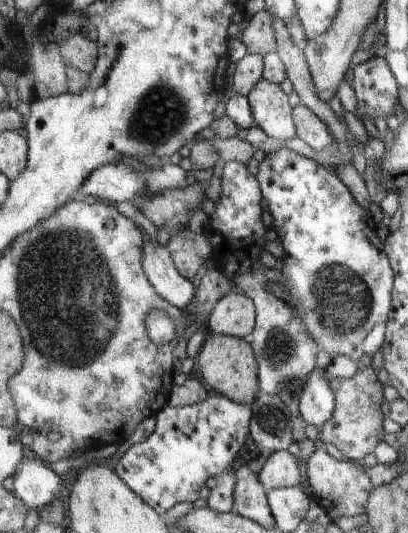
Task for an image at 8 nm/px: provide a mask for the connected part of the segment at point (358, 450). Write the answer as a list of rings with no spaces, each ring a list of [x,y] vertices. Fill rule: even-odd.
[[[371,365],[358,370],[351,378],[329,378],[331,387],[337,396],[337,408],[334,416],[321,428],[320,439],[325,444],[334,444],[345,459],[363,460],[369,452],[373,452],[375,444],[381,440],[383,434],[383,402],[384,386],[379,384]]]

